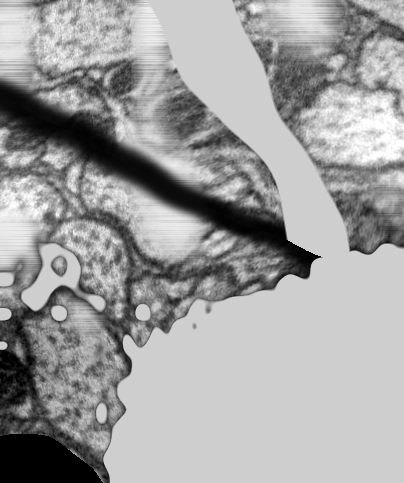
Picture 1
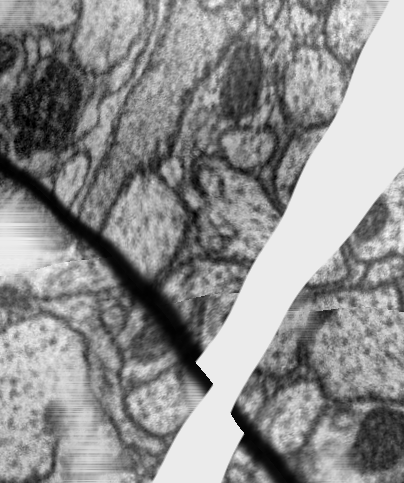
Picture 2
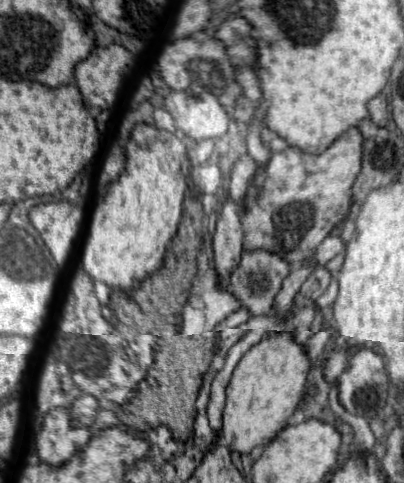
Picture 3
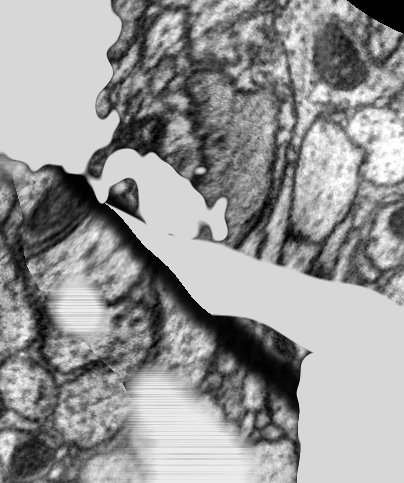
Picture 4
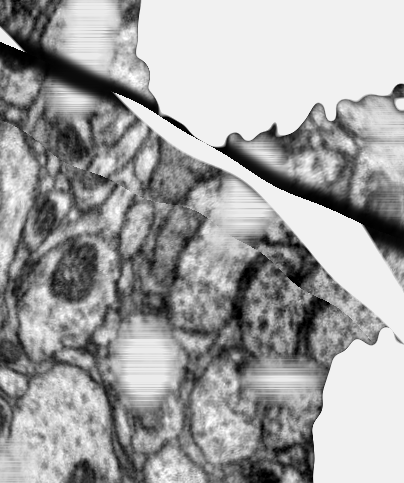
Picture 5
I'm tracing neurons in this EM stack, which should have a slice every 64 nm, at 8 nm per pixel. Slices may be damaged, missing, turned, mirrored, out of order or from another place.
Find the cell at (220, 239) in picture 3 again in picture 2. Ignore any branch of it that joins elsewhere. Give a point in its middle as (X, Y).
(70, 181)

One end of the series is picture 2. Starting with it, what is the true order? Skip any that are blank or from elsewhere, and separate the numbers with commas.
2, 1, 5, 4, 3

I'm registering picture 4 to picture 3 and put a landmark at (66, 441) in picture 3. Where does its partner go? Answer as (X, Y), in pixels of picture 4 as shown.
(168, 42)

